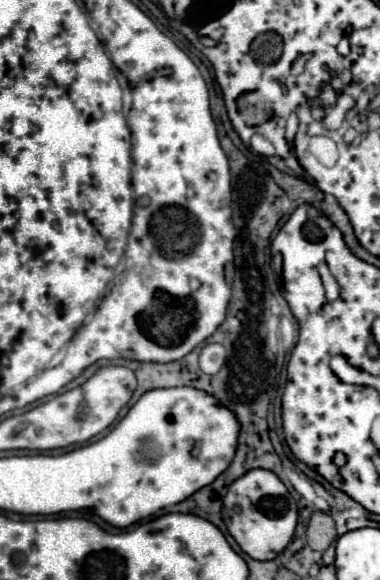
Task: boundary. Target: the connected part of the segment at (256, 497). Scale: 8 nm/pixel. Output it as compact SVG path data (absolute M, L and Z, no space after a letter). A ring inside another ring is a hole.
M251 469L231 483L223 499L223 521L243 553L257 561L275 559L291 541L297 525L297 503L283 481L267 469Z

